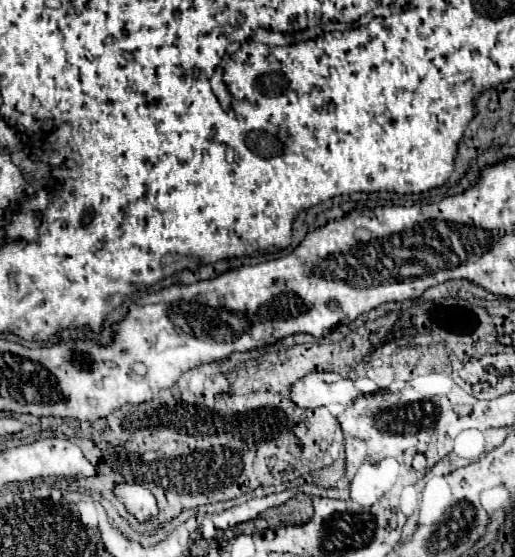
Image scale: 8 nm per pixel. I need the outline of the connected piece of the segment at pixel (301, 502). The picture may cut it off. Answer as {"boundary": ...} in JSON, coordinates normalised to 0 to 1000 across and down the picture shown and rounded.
{"boundary":[[[588,885],[565,892],[557,903],[542,907],[542,910],[530,910],[526,917],[518,917],[518,932],[530,939],[530,935],[542,935],[542,939],[557,939],[557,943],[581,943],[581,939],[592,939],[600,935],[608,925],[608,907],[604,907],[604,896]]]}

